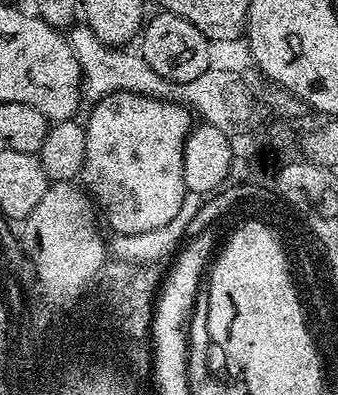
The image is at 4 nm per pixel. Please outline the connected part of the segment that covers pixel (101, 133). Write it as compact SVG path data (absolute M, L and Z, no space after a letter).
M129 91L110 93L95 100L91 107L92 112L84 123L86 161L82 180L84 179L83 186L94 200L103 222L105 219L113 227L111 230L120 235L147 233L175 219L186 192L184 142L194 126L193 112L183 103Z

